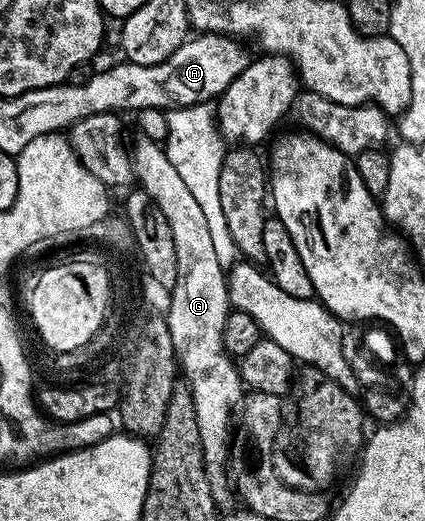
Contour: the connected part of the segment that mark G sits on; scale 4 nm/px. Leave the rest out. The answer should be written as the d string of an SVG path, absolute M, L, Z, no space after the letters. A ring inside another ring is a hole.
M139 138L133 144L134 179L139 180L138 187L149 194L149 198L165 214L165 222L169 222L169 230L173 230L173 246L177 250L177 282L170 289L171 305L165 311L169 334L172 335L173 350L178 360L178 371L193 394L193 406L197 416L197 430L201 436L203 457L207 463L207 477L211 479L211 490L216 501L223 502L229 492L229 480L223 477L223 463L227 460L227 439L231 436L231 408L240 407L245 396L245 385L239 376L236 361L223 349L225 334L225 318L232 311L225 266L217 258L217 250L213 250L213 237L209 234L209 225L205 222L205 213L193 199L189 186L185 186L181 174L177 174L177 166L169 162L162 143Z

